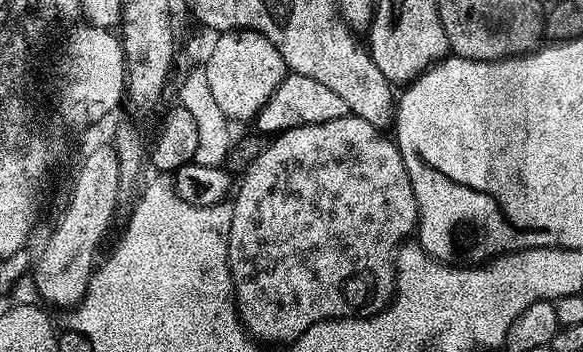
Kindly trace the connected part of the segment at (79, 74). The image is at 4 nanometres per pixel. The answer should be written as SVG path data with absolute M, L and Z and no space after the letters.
M78 26L66 48L66 57L58 64L62 81L58 84L58 108L70 124L94 124L102 120L126 93L126 55L122 41L109 28Z

